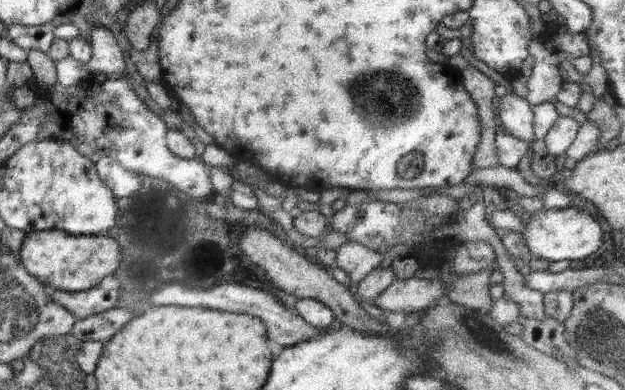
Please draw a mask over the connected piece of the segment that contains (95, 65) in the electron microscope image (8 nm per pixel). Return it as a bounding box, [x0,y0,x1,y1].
[84,24,124,77]

